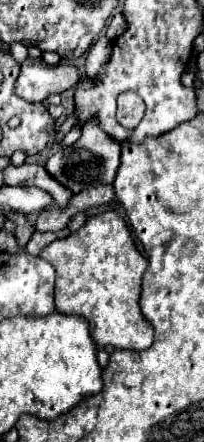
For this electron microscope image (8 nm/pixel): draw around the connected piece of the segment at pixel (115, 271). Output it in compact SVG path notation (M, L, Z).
M114 210L92 216L72 236L54 240L40 258L56 268L56 310L80 314L92 328L94 342L114 348L146 350L154 342L154 328L140 312L140 286L146 258L134 246L134 238L120 214Z

